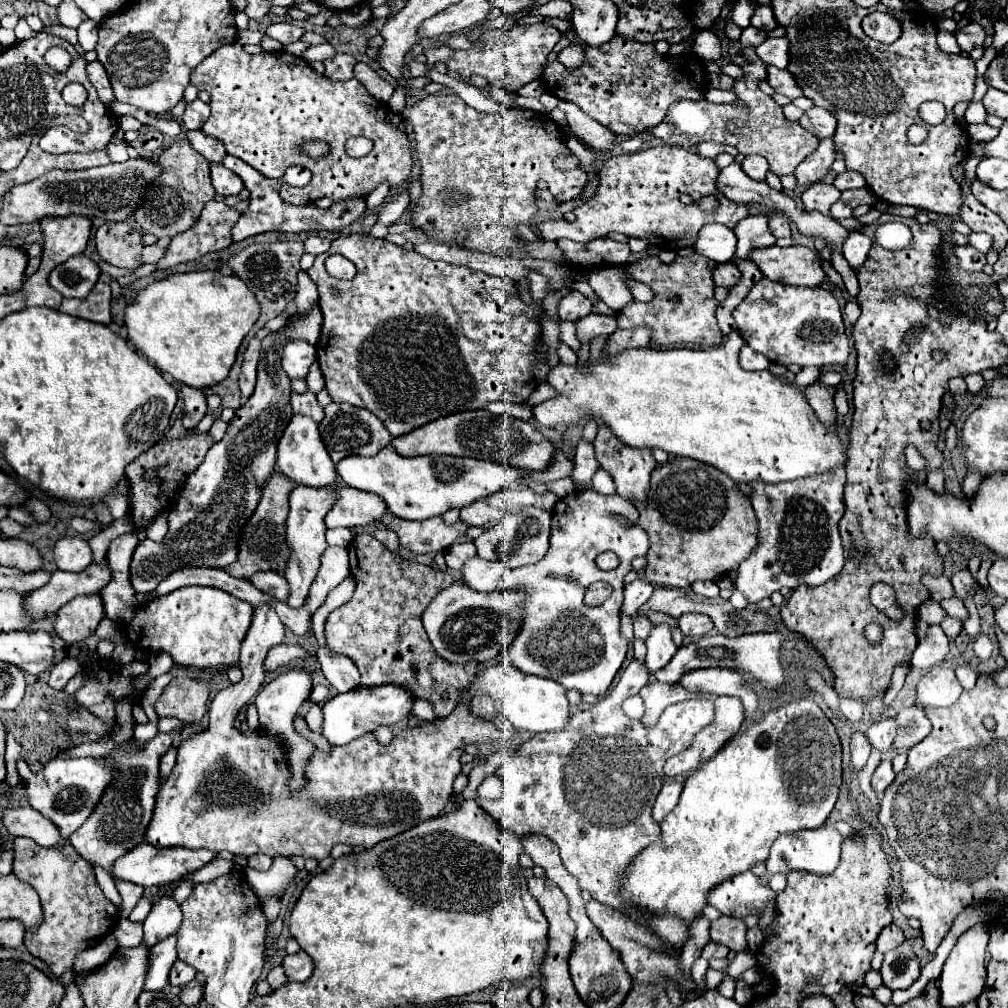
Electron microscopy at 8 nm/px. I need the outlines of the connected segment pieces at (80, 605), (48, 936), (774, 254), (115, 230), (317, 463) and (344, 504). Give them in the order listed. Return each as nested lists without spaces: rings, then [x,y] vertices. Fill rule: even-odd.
[[[75,596],[59,612],[55,620],[55,634],[67,644],[79,644],[89,638],[103,618],[101,596]]]
[[[17,838],[13,844],[13,852],[15,852],[13,874],[37,890],[37,894],[41,898],[41,906],[43,906],[43,922],[37,930],[25,934],[25,946],[33,956],[41,958],[51,968],[51,972],[59,978],[65,972],[73,970],[73,962],[75,962],[77,954],[87,948],[89,940],[99,940],[107,932],[113,932],[113,928],[119,922],[119,908],[113,906],[105,898],[105,894],[101,892],[101,888],[95,880],[93,866],[89,866],[89,862],[83,860],[71,844],[67,844],[65,848],[43,848],[27,838]]]
[[[771,246],[753,248],[749,260],[753,260],[763,272],[763,276],[773,282],[793,286],[815,286],[821,284],[825,278],[821,270],[821,260],[829,260],[829,256],[829,246],[825,246],[821,252],[815,252],[807,246]]]
[[[111,222],[99,226],[95,232],[95,246],[101,258],[113,266],[137,270],[143,264],[141,232],[129,222]]]
[[[293,416],[289,426],[285,428],[281,440],[279,440],[279,452],[277,452],[277,466],[279,470],[289,476],[295,484],[307,484],[307,486],[329,486],[335,484],[337,480],[337,472],[335,472],[335,464],[331,462],[325,444],[319,436],[319,428],[315,424],[315,420],[311,420],[309,416]]]
[[[339,486],[337,492],[339,492],[339,500],[325,516],[327,528],[379,524],[379,520],[387,514],[387,504],[383,504],[383,500],[379,500],[379,496],[375,494],[351,486]]]

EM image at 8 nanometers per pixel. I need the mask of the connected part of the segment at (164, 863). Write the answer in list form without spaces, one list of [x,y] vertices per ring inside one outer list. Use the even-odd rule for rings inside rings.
[[[139,844],[133,850],[129,850],[125,856],[121,856],[111,870],[113,878],[121,878],[121,880],[129,880],[135,884],[141,884],[145,888],[149,886],[165,886],[171,882],[179,882],[181,878],[197,872],[199,868],[203,868],[205,864],[209,864],[211,860],[217,858],[217,852],[211,852],[207,848],[197,848],[197,850],[187,850],[187,848],[155,848],[153,844]]]

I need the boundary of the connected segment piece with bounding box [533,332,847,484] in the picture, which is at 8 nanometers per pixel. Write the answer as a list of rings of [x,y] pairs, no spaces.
[[[731,332],[727,338],[727,344],[715,346],[715,348],[707,348],[707,350],[651,350],[651,348],[633,348],[633,350],[625,350],[617,356],[601,356],[599,362],[595,364],[583,364],[583,366],[567,366],[563,362],[559,362],[557,366],[553,366],[549,370],[547,382],[557,388],[561,392],[561,396],[545,400],[541,404],[537,404],[533,408],[535,418],[541,426],[555,426],[557,422],[565,422],[567,426],[573,426],[579,418],[583,418],[585,414],[593,414],[601,424],[607,424],[613,428],[613,432],[617,434],[619,440],[623,440],[627,446],[633,448],[661,448],[671,456],[683,456],[683,458],[693,458],[705,464],[711,464],[715,468],[719,468],[721,472],[727,472],[735,482],[743,482],[743,484],[753,484],[753,482],[763,482],[763,484],[779,484],[779,482],[787,482],[787,480],[797,480],[797,478],[807,478],[807,476],[815,476],[815,474],[823,474],[829,470],[835,470],[839,466],[843,466],[847,462],[845,452],[843,452],[843,444],[841,438],[837,434],[837,430],[831,430],[827,424],[823,424],[815,410],[809,406],[805,394],[801,388],[797,388],[795,384],[785,384],[781,378],[773,376],[769,370],[761,370],[761,372],[747,372],[739,366],[737,356],[741,346],[745,344],[745,340],[739,336],[739,332]]]

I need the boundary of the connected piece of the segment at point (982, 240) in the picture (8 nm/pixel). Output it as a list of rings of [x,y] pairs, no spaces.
[[[969,234],[969,236],[967,236],[967,242],[969,242],[973,248],[977,248],[979,252],[983,252],[983,254],[991,248],[991,236],[989,236],[989,234]]]

